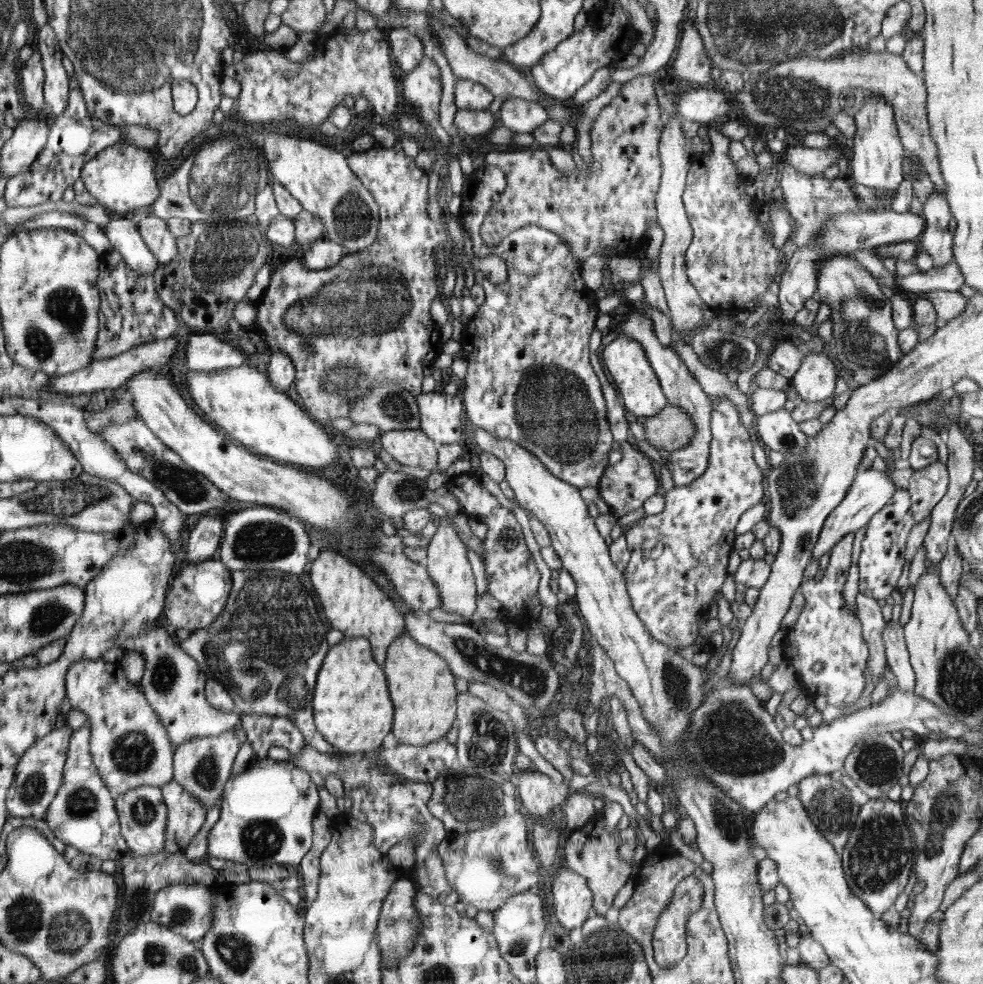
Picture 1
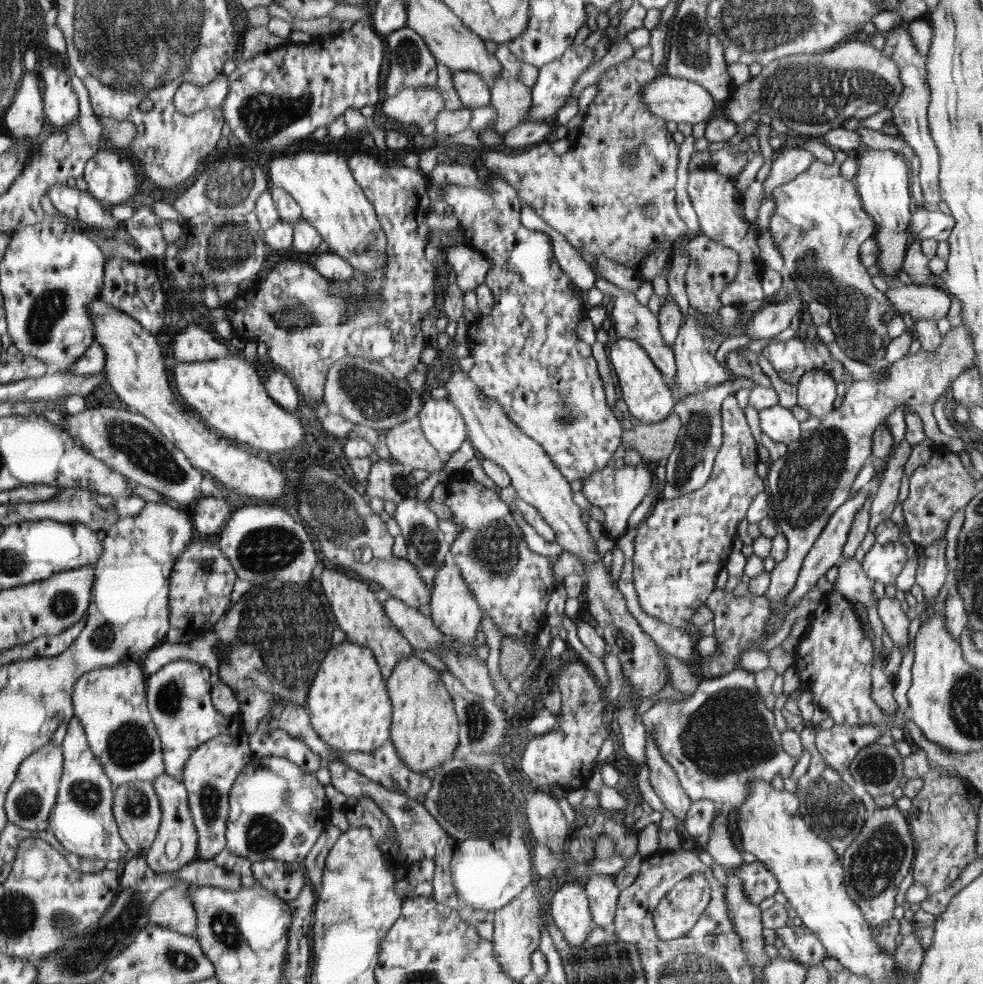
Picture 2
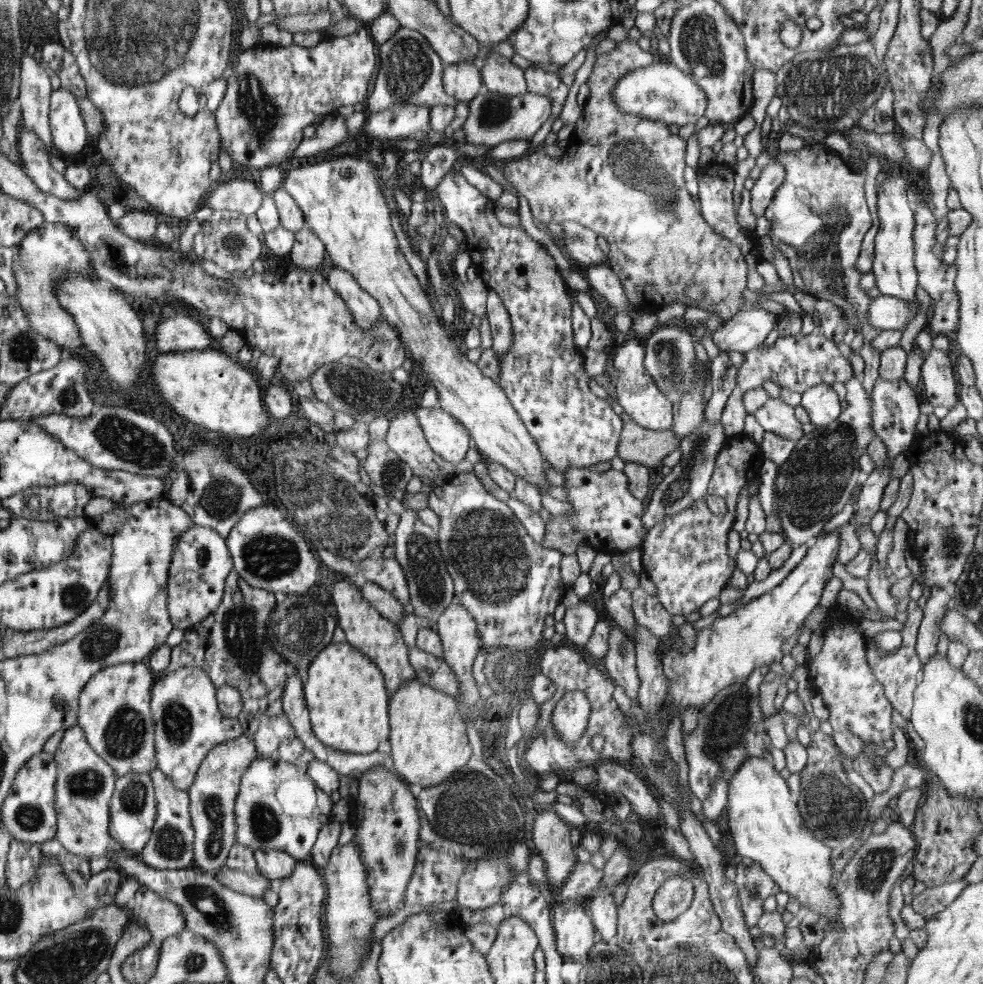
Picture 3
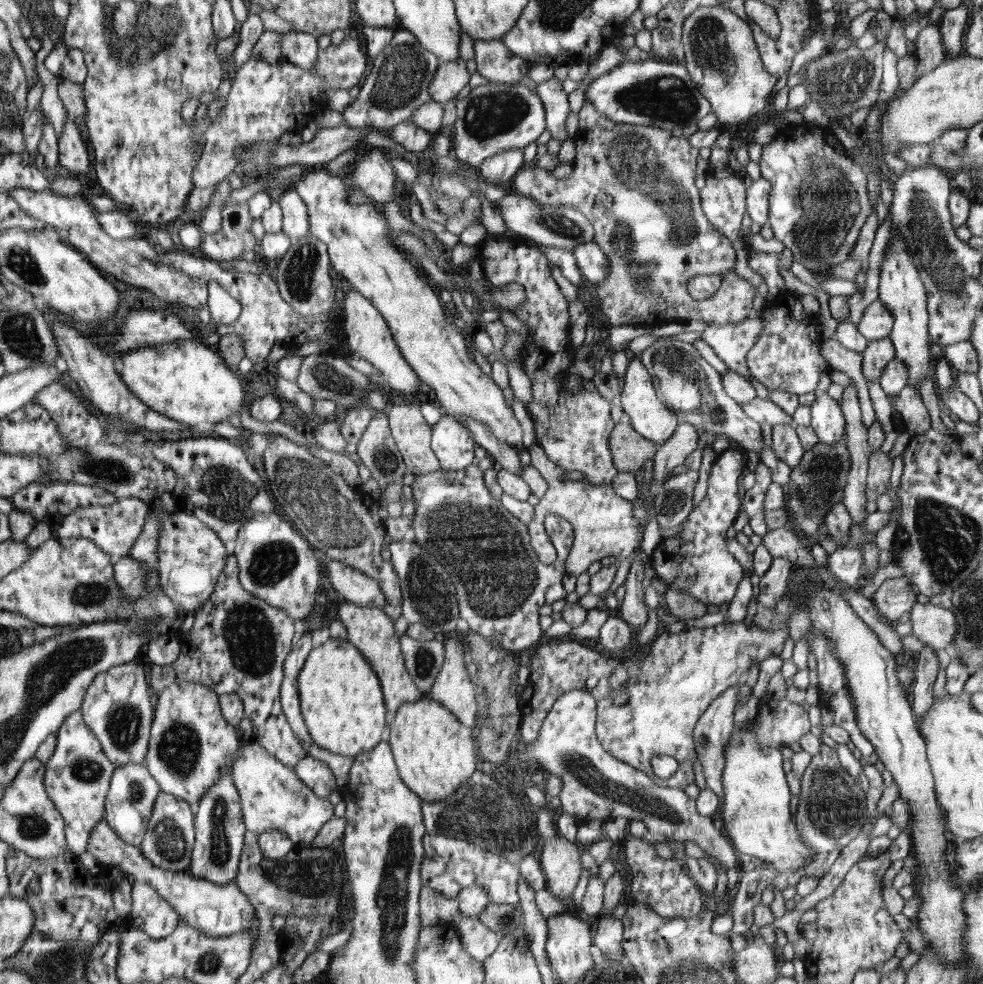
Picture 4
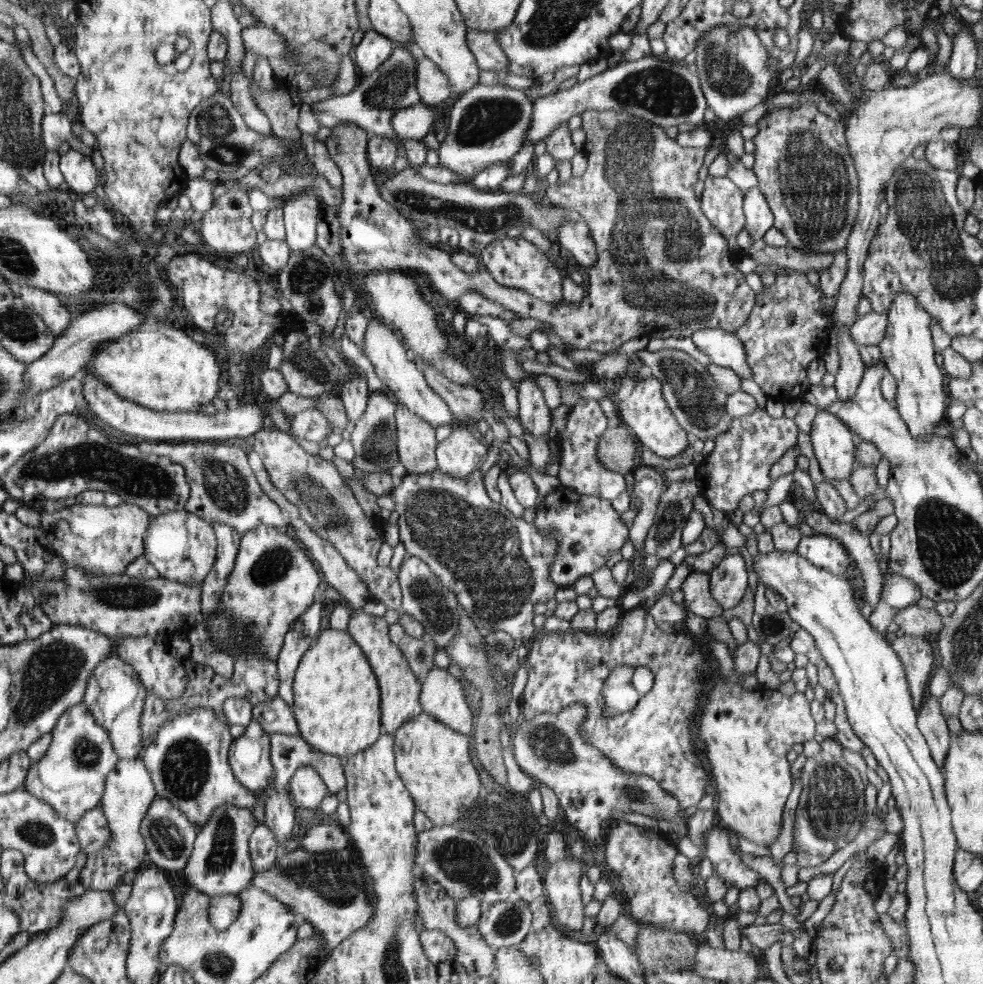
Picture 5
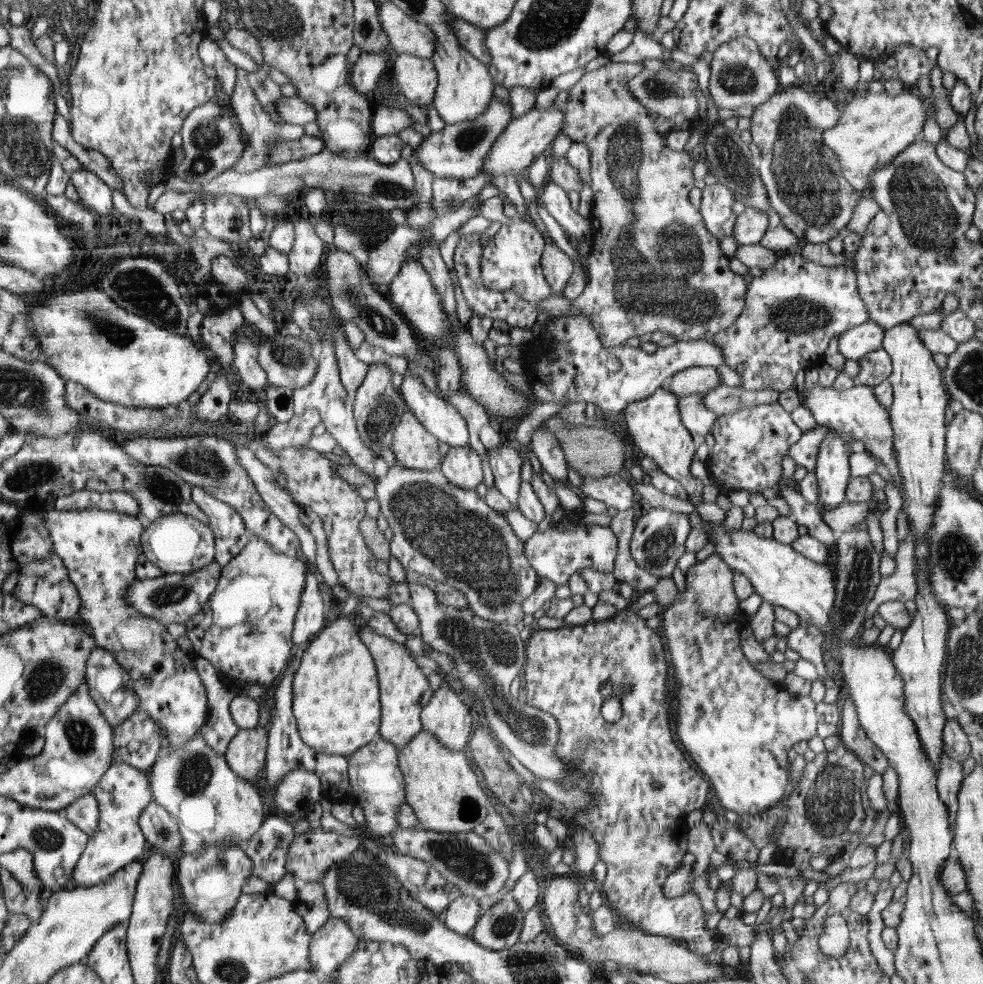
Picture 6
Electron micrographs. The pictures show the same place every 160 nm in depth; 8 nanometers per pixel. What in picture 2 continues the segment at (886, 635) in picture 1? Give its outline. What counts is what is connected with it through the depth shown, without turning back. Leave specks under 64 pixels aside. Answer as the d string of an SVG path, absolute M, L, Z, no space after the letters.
M884 597L877 602L878 615L884 623L886 632L890 635L894 647L902 651L902 655L908 651L908 629L909 620L904 611L901 610L901 604L896 597Z

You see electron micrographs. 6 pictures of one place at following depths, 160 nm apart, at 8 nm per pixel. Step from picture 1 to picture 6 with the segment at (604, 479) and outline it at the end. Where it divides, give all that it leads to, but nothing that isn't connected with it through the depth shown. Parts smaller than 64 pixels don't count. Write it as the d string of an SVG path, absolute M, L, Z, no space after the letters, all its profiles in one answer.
M570 513L567 525L546 527L543 531L536 531L527 542L527 554L531 565L539 571L544 578L552 580L557 586L567 584L573 574L578 574L584 569L612 574L617 555L617 535L610 527L596 524L584 524L580 514Z

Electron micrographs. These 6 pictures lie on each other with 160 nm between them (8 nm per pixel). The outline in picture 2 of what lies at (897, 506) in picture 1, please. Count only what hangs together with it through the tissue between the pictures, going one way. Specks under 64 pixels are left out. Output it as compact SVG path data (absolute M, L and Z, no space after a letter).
M900 533L898 540L890 544L874 543L862 560L861 567L874 583L882 581L884 586L888 586L895 582L907 559Z

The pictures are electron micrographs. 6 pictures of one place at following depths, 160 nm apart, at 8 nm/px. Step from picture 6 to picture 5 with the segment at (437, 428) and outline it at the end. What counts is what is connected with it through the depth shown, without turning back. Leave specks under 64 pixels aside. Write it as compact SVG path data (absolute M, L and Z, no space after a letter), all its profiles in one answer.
M376 319L368 321L364 334L363 354L374 366L376 376L388 386L392 396L408 407L408 410L415 412L432 426L447 424L454 428L458 424L444 399L429 387L422 368L410 357L410 352L399 335L392 332L384 323Z

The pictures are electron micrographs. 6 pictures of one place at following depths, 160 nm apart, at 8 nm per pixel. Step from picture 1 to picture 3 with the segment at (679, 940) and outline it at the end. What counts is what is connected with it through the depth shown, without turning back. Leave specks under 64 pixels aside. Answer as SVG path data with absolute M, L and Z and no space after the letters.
M671 876L656 891L652 910L660 920L670 922L686 912L693 903L694 894L693 882L679 876Z

